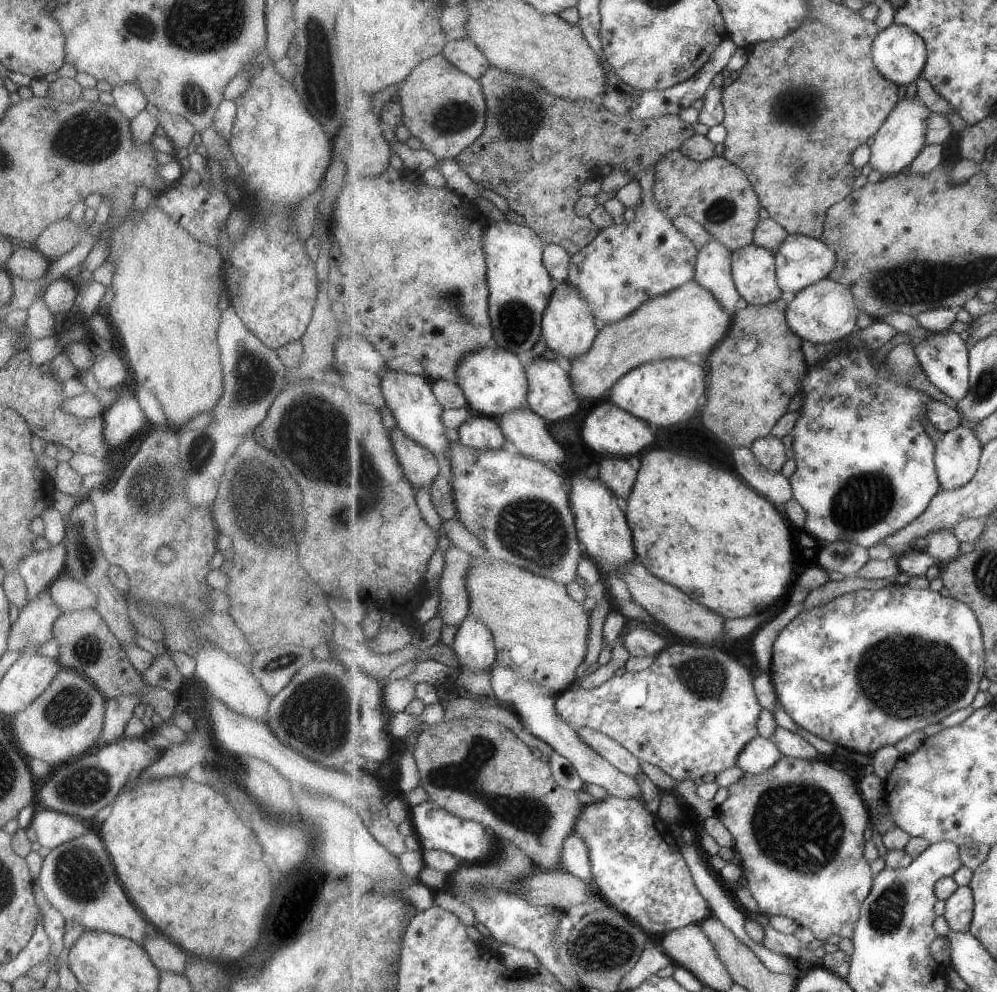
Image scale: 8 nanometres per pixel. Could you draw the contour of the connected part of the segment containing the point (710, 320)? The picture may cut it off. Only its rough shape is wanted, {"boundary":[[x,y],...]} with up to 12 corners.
{"boundary":[[692,279],[601,329],[567,365],[607,398],[643,364],[713,353],[735,314]]}

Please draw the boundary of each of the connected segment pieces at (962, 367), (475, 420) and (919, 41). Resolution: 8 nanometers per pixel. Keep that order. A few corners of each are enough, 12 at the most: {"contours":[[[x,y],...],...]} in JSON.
{"contours":[[[932,332],[915,350],[926,377],[957,402],[970,392],[960,334]],[[473,414],[459,441],[473,450],[506,446],[499,419]],[[904,25],[881,31],[878,72],[915,85],[928,63],[923,38]]]}

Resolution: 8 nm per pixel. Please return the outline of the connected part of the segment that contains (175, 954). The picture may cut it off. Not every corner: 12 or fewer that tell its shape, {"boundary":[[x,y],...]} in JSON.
{"boundary":[[165,936],[140,942],[159,970],[183,975],[187,954]]}

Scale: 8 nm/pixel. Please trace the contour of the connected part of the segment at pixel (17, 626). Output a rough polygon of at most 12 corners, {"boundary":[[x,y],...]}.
{"boundary":[[47,588],[18,612],[6,650],[52,638],[62,614]]}

